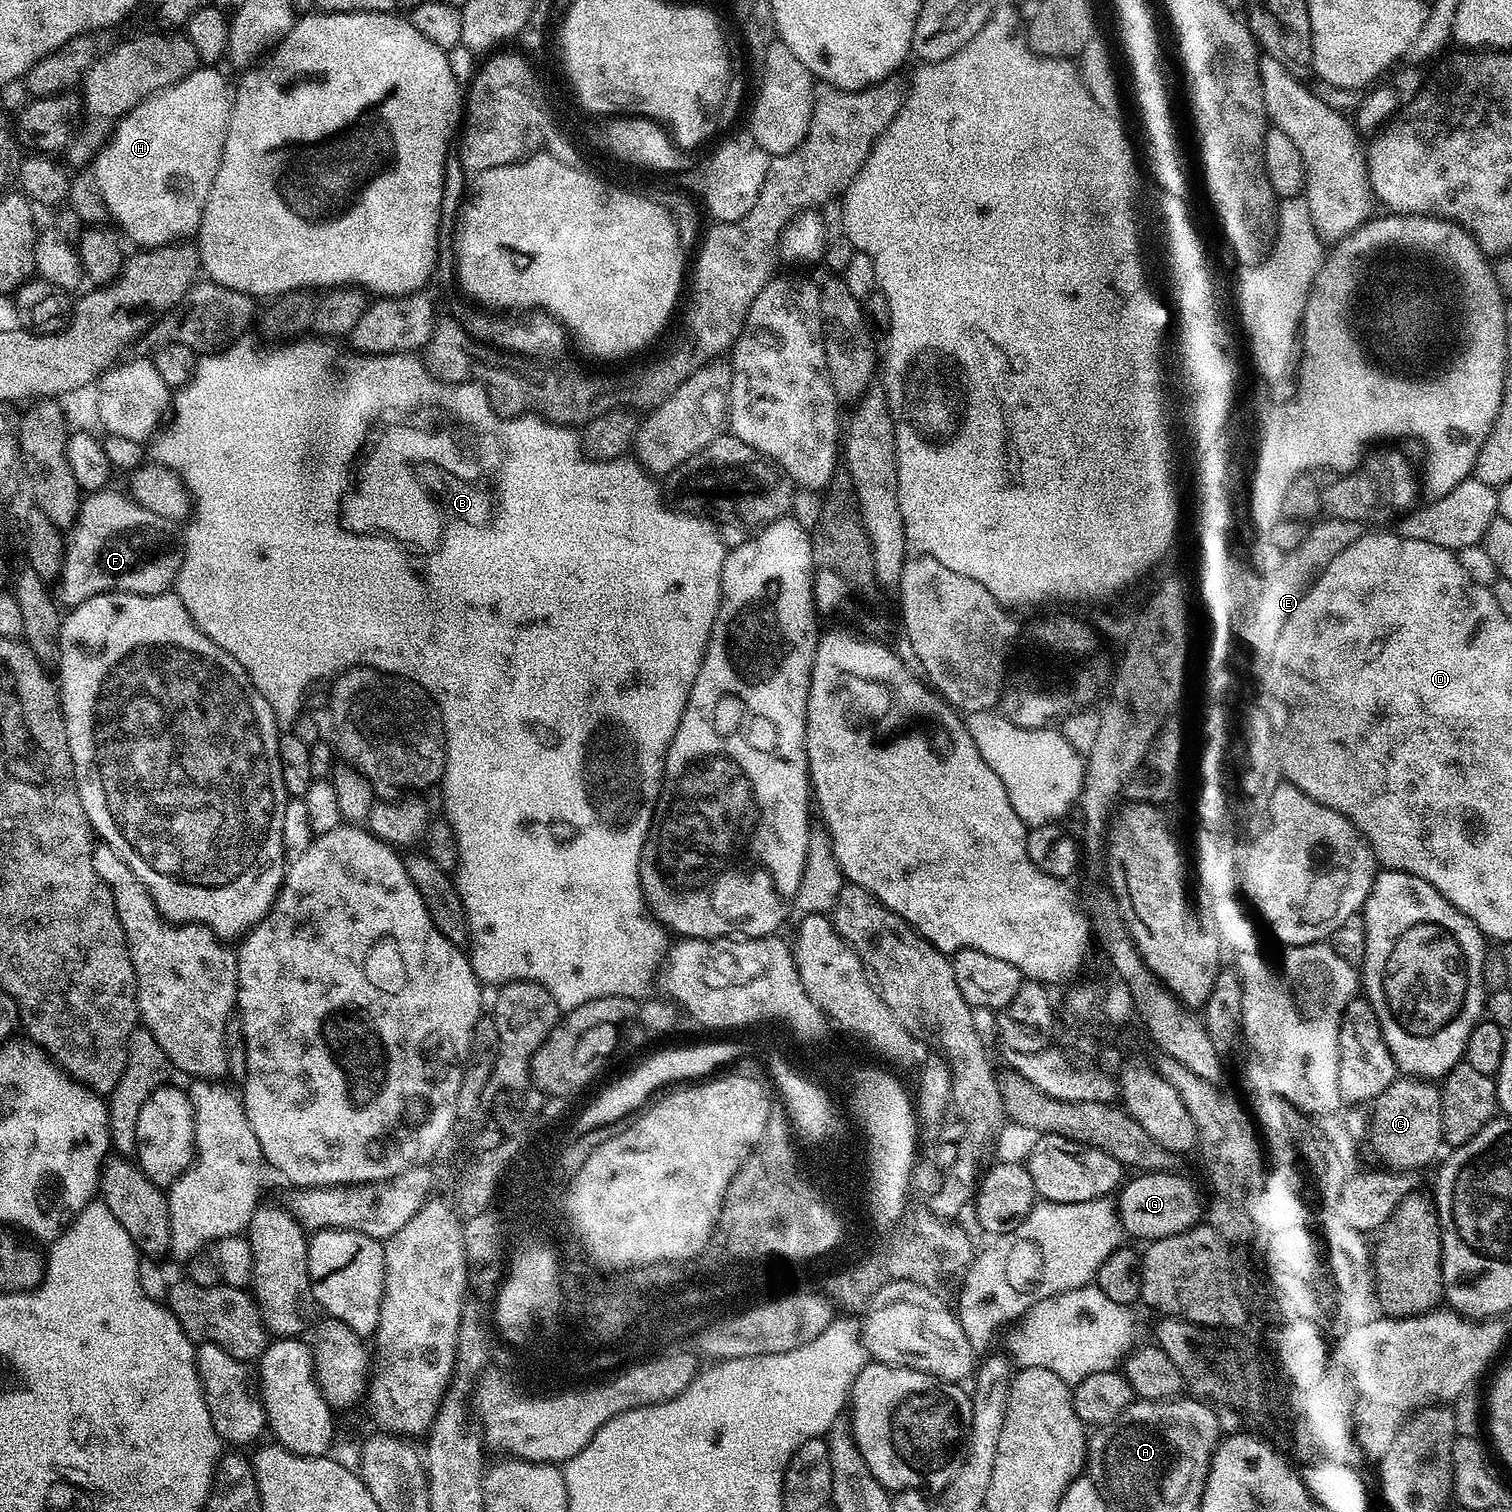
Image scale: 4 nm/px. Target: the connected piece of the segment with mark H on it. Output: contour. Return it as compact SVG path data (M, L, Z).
M200 66L195 72L191 72L186 78L182 78L176 84L163 88L161 92L154 92L147 100L144 100L134 110L130 110L116 125L111 136L108 137L103 148L94 157L94 171L98 190L102 190L102 198L106 198L108 215L113 221L120 223L119 231L125 237L129 236L134 243L140 244L145 249L163 248L175 245L177 242L184 242L187 236L195 237L200 231L200 219L206 206L206 198L210 198L210 186L214 186L214 174L218 174L218 166L222 162L222 150L226 142L226 130L232 113L232 101L234 99L234 88L226 77L220 73L221 69L216 66Z

